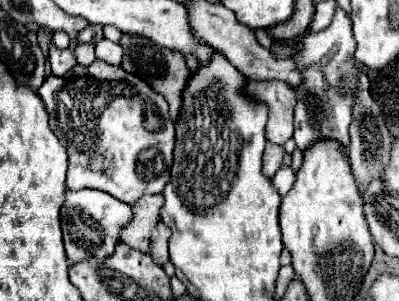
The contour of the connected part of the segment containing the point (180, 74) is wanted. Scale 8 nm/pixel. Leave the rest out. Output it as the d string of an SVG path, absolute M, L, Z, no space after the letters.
M124 34L122 40L120 40L120 46L124 48L124 60L122 60L122 68L130 74L136 74L140 76L142 80L146 80L146 84L162 94L170 106L170 118L176 122L178 116L180 116L180 110L182 110L182 92L184 88L188 86L188 80L190 80L190 70L186 66L186 60L180 52L174 52L174 50L168 50L168 48L162 48L158 44L154 44L152 40L148 38L142 38L142 36L128 36Z

